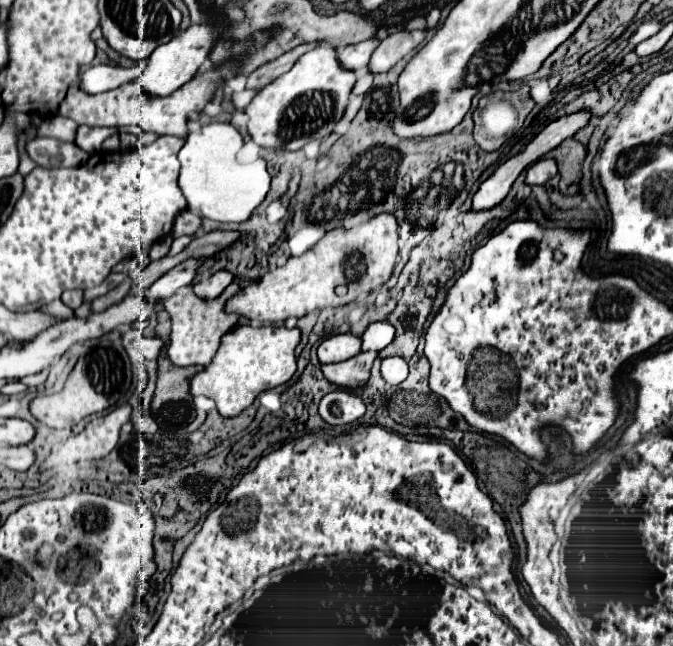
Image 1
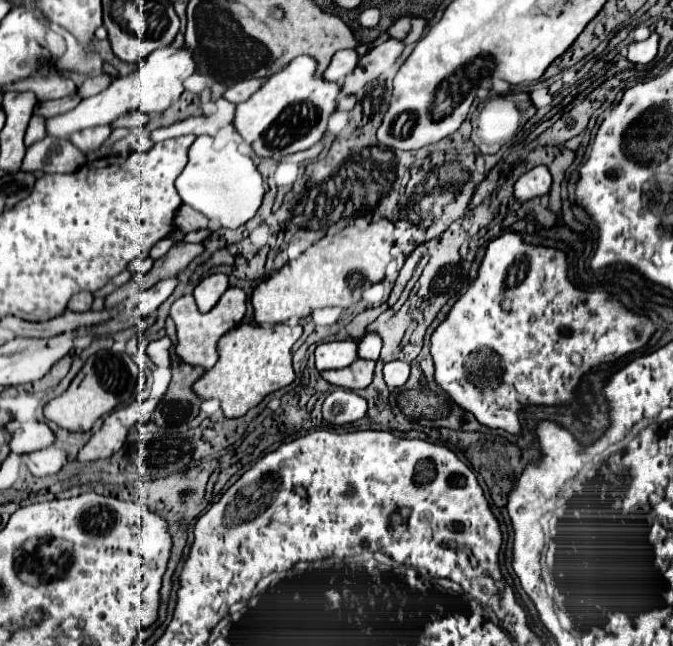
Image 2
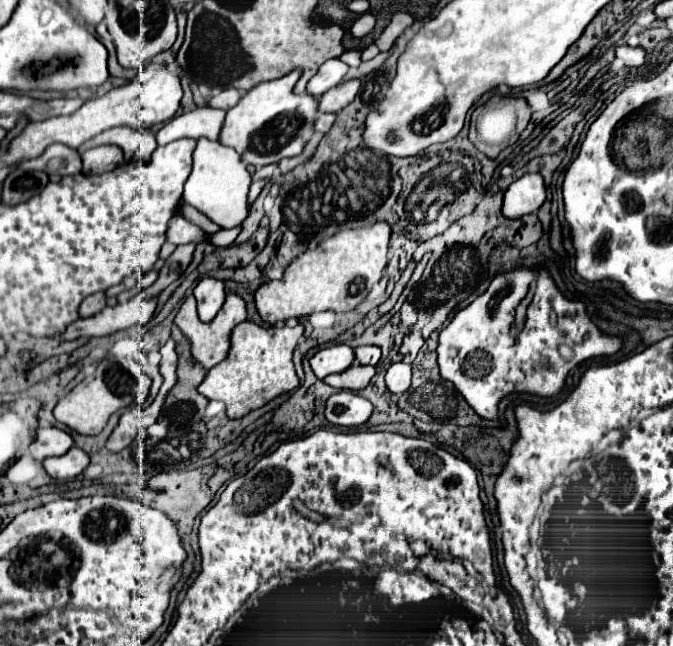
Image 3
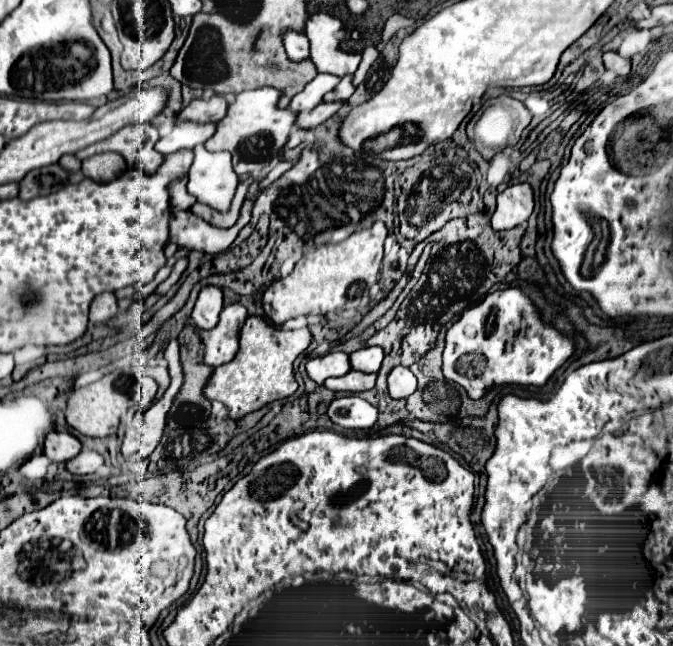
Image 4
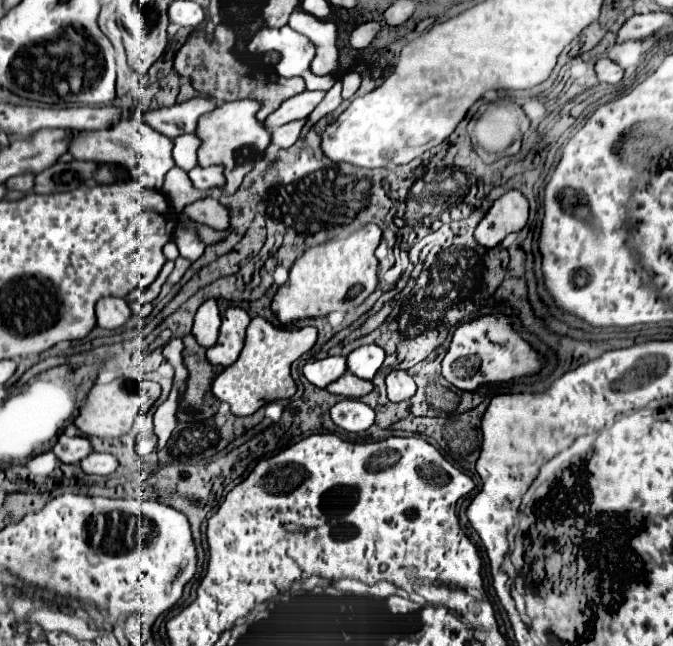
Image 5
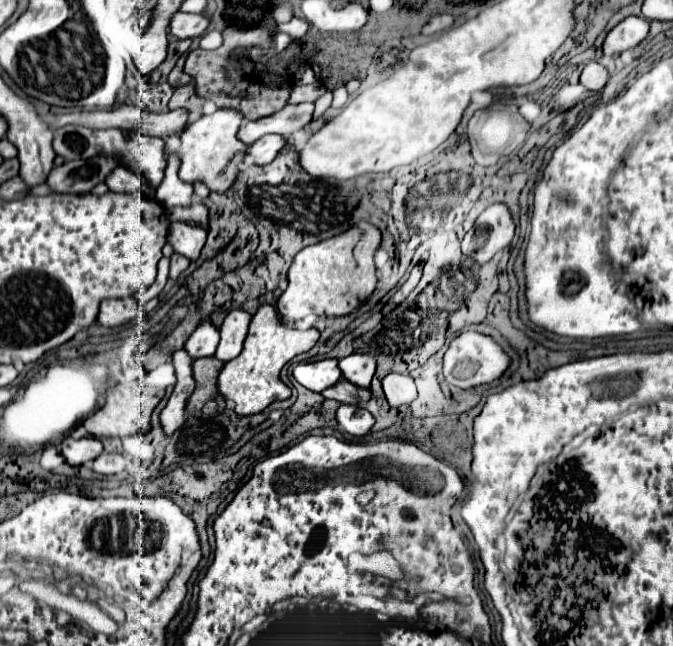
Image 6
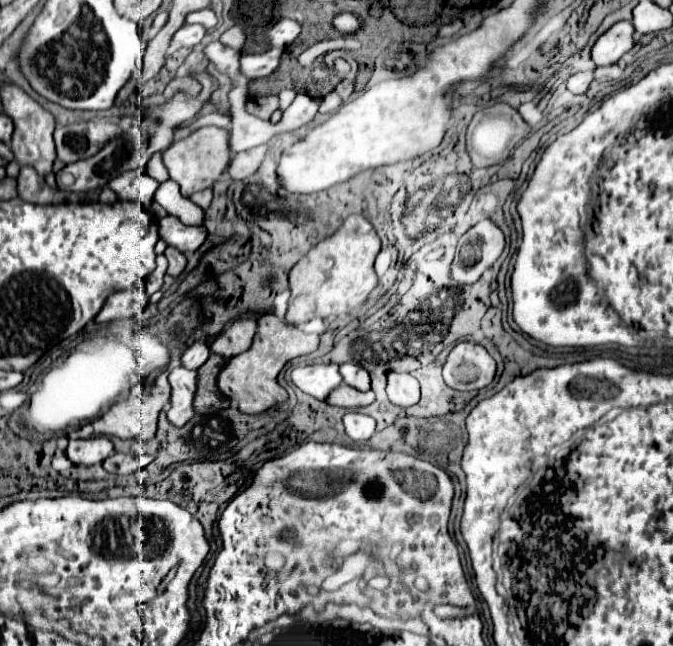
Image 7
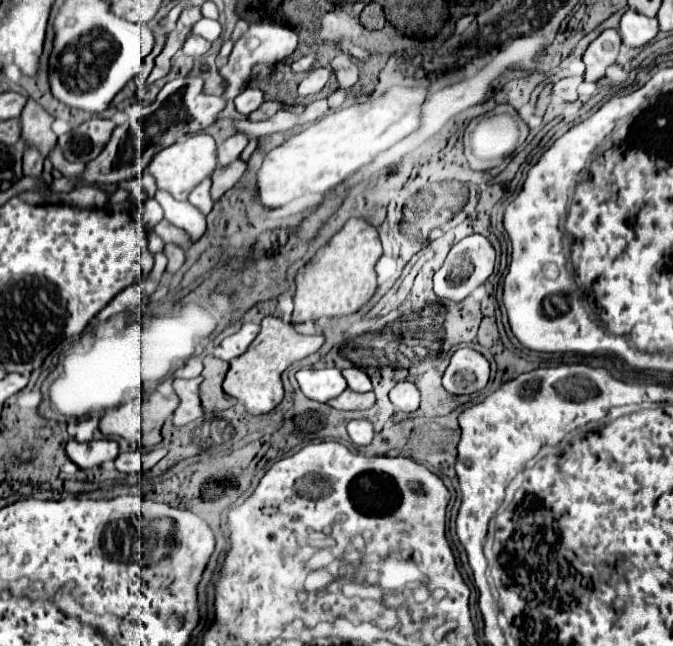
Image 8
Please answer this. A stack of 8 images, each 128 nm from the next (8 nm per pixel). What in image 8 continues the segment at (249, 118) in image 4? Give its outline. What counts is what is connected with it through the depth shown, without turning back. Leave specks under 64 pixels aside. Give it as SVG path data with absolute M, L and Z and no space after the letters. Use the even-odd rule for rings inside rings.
M200 132L200 134L192 134L192 136L184 136L178 142L174 142L172 146L160 150L156 154L158 158L152 158L154 164L154 178L158 182L158 190L166 190L172 192L172 196L176 200L186 200L188 194L204 180L208 178L214 168L218 166L218 156L216 156L216 142L210 134Z

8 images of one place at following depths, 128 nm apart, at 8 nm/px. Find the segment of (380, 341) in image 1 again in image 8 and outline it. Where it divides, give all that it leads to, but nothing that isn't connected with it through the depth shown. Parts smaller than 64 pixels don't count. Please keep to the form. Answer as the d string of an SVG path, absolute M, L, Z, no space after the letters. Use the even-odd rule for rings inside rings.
M346 368L346 370L342 370L342 374L344 374L348 386L354 392L368 392L368 390L372 390L370 378L368 378L368 374L364 370L360 370L360 368Z

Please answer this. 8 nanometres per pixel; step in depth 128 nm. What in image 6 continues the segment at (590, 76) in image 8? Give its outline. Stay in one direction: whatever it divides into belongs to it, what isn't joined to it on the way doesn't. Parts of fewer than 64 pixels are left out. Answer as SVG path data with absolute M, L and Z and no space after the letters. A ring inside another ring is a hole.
M628 16L612 28L604 40L604 54L616 54L638 46L650 32L650 20L644 16Z

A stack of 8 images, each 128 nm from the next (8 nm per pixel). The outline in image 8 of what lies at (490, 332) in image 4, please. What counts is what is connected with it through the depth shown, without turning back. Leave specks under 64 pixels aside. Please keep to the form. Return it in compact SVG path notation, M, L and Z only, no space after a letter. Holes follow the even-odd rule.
M458 348L444 372L442 384L452 394L474 394L488 384L490 362L474 348Z

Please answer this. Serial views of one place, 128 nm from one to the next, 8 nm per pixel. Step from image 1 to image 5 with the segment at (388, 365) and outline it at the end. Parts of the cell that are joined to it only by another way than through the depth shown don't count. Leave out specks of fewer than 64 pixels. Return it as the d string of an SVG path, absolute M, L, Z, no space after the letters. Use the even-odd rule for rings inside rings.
M392 370L386 376L386 386L390 402L404 402L416 394L416 382L406 370Z

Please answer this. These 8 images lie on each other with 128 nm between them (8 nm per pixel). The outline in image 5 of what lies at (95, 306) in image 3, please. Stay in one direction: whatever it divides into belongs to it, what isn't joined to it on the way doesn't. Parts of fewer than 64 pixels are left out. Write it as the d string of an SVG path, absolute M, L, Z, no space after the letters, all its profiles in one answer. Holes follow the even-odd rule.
M100 298L96 302L96 324L100 328L120 328L132 316L132 308L124 298Z

